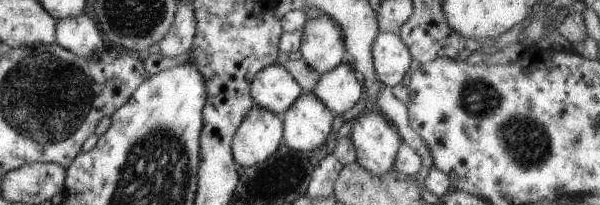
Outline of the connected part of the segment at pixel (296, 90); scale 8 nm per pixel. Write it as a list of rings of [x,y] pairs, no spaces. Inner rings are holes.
[[[277,63],[263,67],[251,81],[255,104],[281,116],[302,92],[295,77]]]

